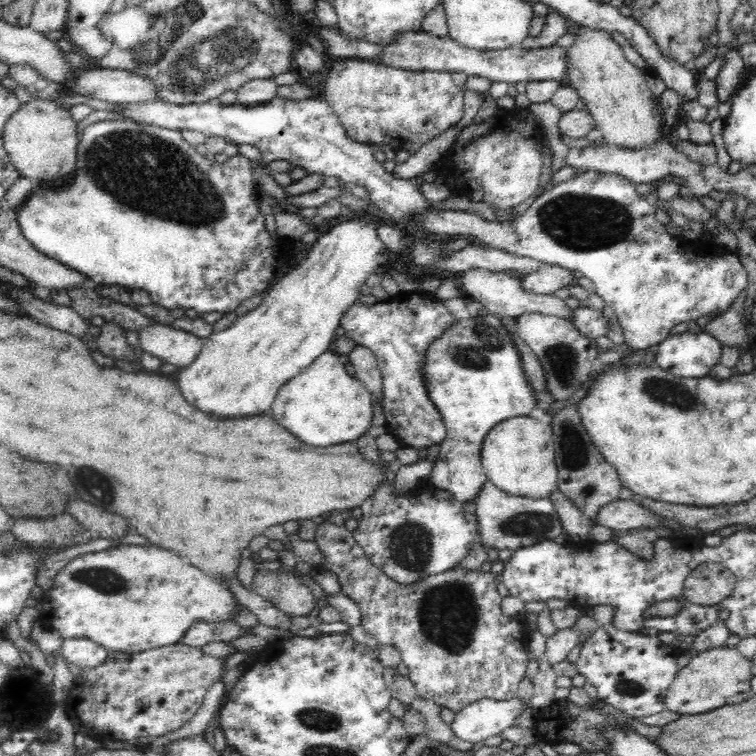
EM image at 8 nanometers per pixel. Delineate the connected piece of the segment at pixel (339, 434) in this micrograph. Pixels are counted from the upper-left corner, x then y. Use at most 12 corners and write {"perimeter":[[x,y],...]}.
{"perimeter":[[332,349],[280,386],[274,420],[310,446],[356,442],[371,392]]}

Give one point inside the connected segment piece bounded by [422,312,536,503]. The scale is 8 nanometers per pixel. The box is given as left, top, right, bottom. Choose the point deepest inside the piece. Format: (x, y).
(472, 372)

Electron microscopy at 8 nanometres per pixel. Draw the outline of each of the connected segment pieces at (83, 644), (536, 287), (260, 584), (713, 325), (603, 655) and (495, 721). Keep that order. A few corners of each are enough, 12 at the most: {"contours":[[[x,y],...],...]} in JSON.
{"contours":[[[64,639],[66,662],[88,670],[109,650],[88,639]],[[543,263],[520,278],[522,289],[553,294],[576,284],[574,272]],[[288,570],[256,571],[250,588],[290,617],[316,612]],[[745,290],[704,327],[723,346],[753,348],[741,322]],[[598,628],[577,671],[632,717],[664,710],[681,650]],[[519,698],[477,700],[450,726],[482,742],[514,725],[528,707]]]}

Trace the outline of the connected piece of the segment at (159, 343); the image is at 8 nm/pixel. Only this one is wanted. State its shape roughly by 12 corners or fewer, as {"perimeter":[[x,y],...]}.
{"perimeter":[[148,324],[139,345],[167,369],[190,366],[206,338]]}

